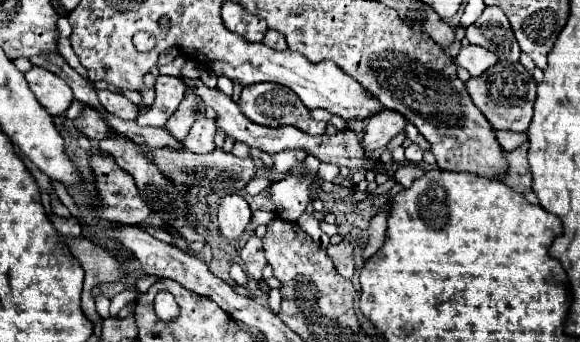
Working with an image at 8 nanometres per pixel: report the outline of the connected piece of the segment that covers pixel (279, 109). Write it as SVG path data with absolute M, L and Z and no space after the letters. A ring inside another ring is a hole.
M253 83L243 87L241 97L239 97L239 109L243 111L245 117L251 121L265 125L265 127L277 127L277 125L295 125L303 129L309 135L323 135L327 123L325 121L313 121L309 117L309 109L303 105L303 101L287 87L281 87L277 83Z

